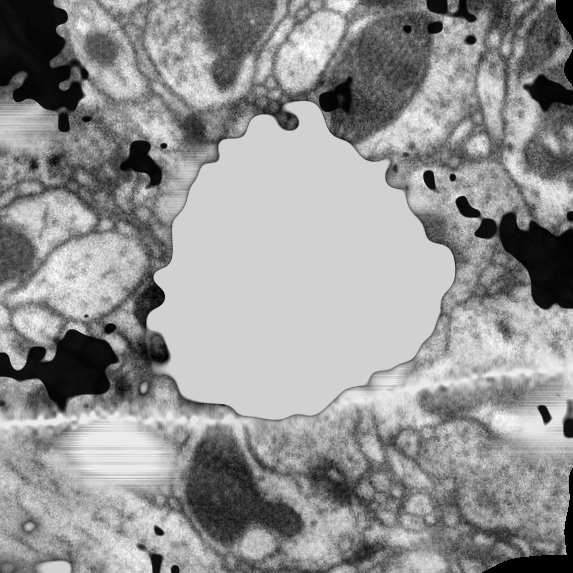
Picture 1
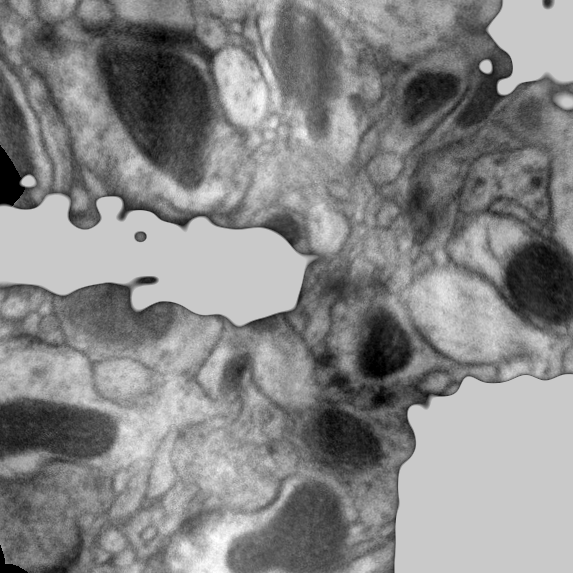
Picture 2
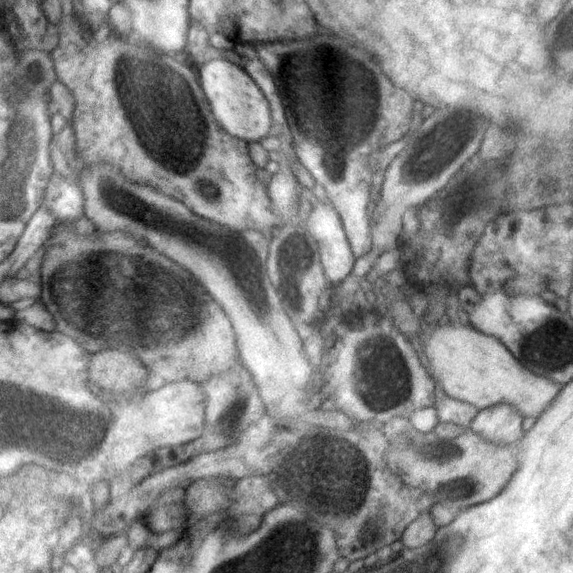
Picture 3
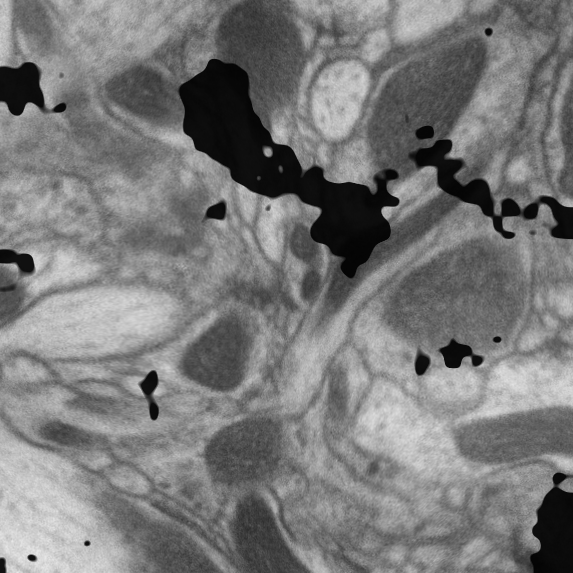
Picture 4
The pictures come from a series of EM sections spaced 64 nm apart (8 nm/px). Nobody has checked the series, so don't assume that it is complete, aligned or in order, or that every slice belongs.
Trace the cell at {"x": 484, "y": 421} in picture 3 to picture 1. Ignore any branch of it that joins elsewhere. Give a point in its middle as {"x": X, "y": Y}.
{"x": 35, "y": 324}

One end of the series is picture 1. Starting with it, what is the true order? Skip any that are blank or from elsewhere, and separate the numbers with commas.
1, 2, 4, 3

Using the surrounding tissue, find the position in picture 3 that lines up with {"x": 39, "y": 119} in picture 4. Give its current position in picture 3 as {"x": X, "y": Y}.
{"x": 543, "y": 150}

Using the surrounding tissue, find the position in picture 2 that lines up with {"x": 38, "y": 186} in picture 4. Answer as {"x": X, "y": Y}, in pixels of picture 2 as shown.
{"x": 512, "y": 161}

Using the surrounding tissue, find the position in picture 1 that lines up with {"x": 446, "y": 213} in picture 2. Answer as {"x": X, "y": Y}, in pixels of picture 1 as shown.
{"x": 94, "y": 188}

